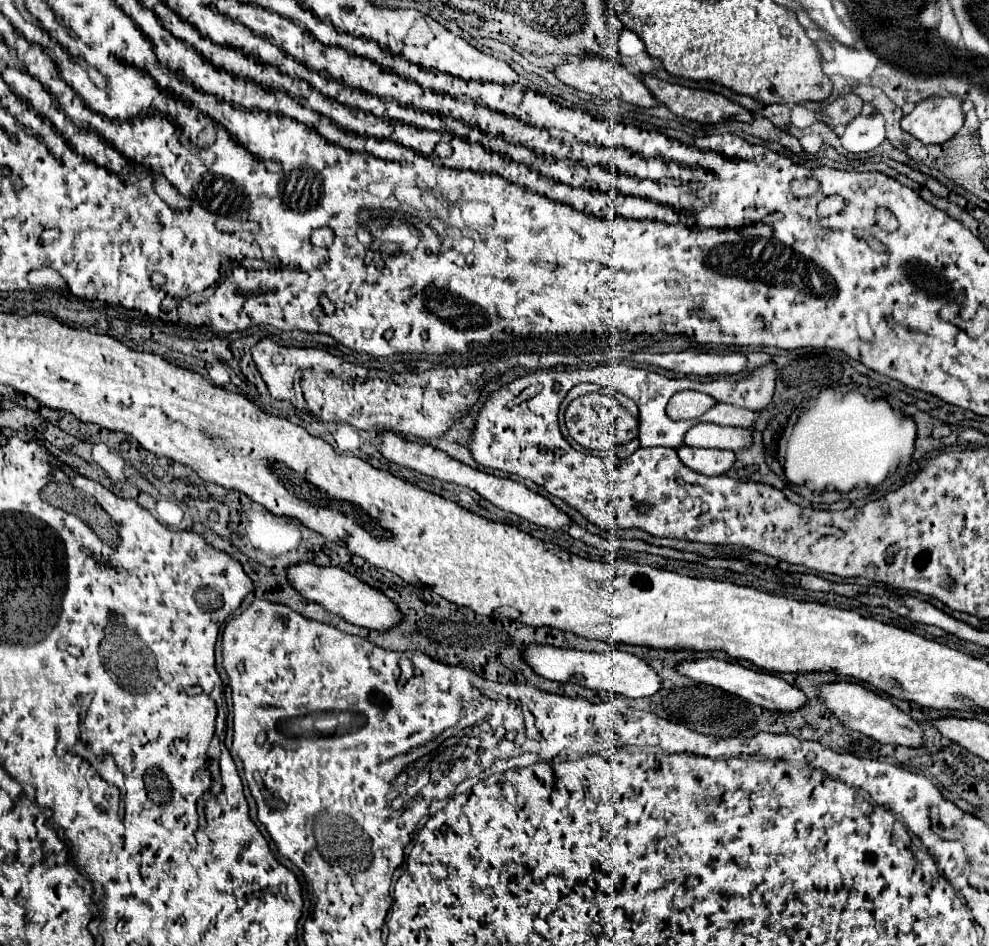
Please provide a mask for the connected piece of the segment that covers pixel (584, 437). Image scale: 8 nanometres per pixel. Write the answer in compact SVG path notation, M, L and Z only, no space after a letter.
M586 393L574 399L566 409L566 427L582 447L606 451L614 445L624 445L636 437L636 417L632 417L614 397L602 393Z

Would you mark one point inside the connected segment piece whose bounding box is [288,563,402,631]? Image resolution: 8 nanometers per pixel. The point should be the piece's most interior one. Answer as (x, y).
(343, 594)

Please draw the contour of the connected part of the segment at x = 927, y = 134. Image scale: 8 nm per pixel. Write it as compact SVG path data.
M954 95L930 97L902 117L902 129L924 145L946 143L960 131L962 123L962 101Z

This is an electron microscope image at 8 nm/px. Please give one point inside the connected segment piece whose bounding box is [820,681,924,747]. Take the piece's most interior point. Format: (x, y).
(860, 709)

